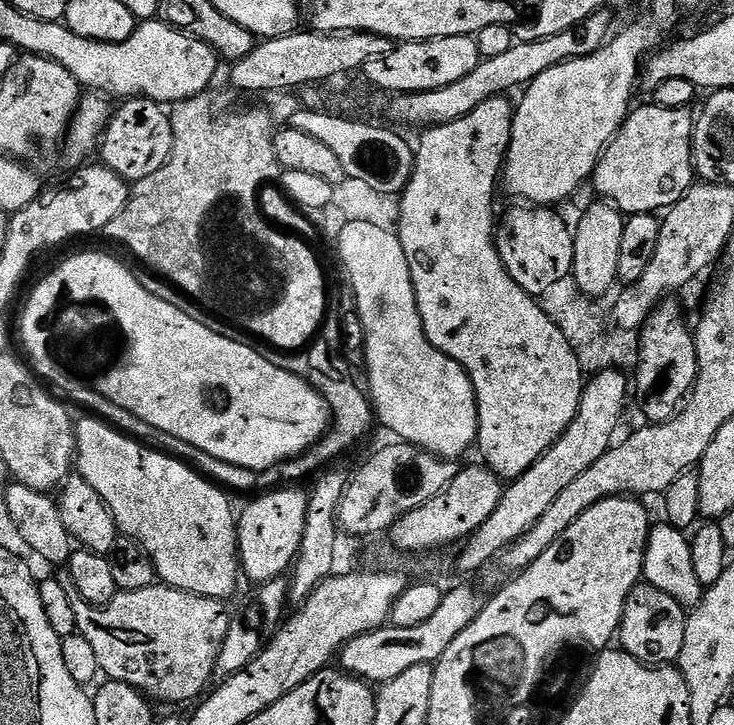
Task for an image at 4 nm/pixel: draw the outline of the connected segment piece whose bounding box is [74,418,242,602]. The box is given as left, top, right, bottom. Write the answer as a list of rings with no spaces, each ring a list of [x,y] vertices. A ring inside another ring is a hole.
[[[99,418],[88,419],[90,420],[77,419],[74,424],[76,430],[76,459],[74,464],[80,477],[86,482],[90,482],[90,486],[94,486],[94,490],[98,490],[98,494],[106,502],[106,506],[112,512],[112,517],[116,519],[117,529],[132,540],[137,540],[147,550],[156,567],[157,577],[168,587],[177,588],[183,592],[193,592],[206,598],[214,598],[225,602],[231,601],[231,596],[236,592],[236,579],[239,581],[242,573],[238,559],[238,516],[235,511],[232,513],[232,504],[228,501],[227,496],[229,493],[223,487],[213,483],[211,479],[205,478],[195,467],[189,466],[183,459],[172,454],[165,454],[160,450],[151,452],[151,447],[145,446],[139,439],[117,430],[111,424],[105,423],[104,420]]]

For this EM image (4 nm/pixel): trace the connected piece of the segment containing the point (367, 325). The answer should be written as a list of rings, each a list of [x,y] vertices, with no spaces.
[[[348,221],[336,241],[336,247],[354,292],[355,309],[362,326],[363,357],[375,419],[403,442],[409,442],[442,459],[460,459],[479,437],[476,392],[463,366],[439,352],[425,336],[410,266],[399,235],[395,231],[382,230],[370,222]]]

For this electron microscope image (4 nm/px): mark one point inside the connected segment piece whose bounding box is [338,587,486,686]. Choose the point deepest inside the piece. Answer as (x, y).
(377, 657)

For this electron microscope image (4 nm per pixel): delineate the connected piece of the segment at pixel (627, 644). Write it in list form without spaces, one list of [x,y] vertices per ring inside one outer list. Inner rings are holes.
[[[641,582],[626,598],[618,633],[619,647],[649,666],[675,665],[682,654],[688,615],[684,605],[670,598],[670,594],[662,594],[662,590]]]

